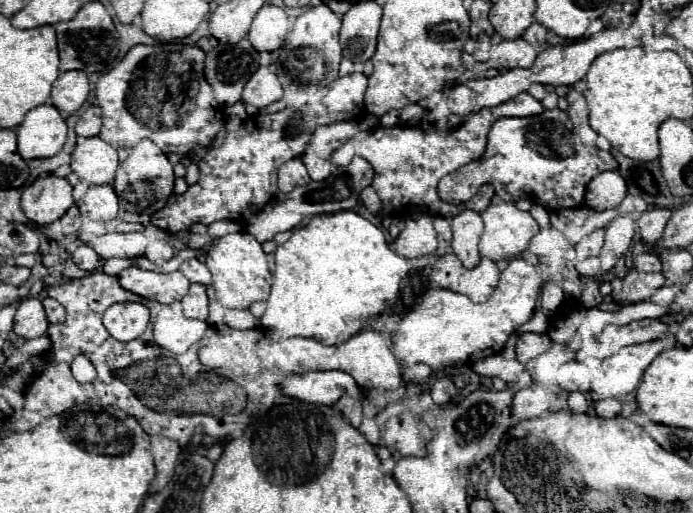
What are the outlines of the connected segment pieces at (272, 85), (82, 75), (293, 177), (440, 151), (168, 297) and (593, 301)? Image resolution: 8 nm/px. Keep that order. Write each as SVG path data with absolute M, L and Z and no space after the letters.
M260 66L256 74L248 80L242 100L264 110L278 98L282 98L282 84L278 74L272 72L268 66Z
M82 70L60 72L56 82L52 84L52 102L62 112L74 114L88 98L88 90L90 90L90 82L86 72Z
M300 158L288 160L278 170L278 188L282 192L288 192L298 184L308 184L308 182L310 182L310 176L308 176L308 172L306 172L306 168L304 168Z
M522 92L516 98L502 102L500 106L480 108L478 112L468 116L466 122L462 122L458 128L452 128L452 130L440 130L432 122L422 122L422 124L406 126L406 128L398 128L398 126L378 128L370 136L360 138L356 146L356 154L368 160L374 168L372 186L378 192L380 202L382 202L378 216L386 218L406 204L424 206L446 218L456 216L456 214L448 214L448 208L442 206L442 200L436 196L438 180L444 174L450 174L456 168L484 154L488 132L500 116L530 116L530 114L538 114L540 110L542 110L540 102L534 100L530 94Z
M132 264L126 270L122 270L118 282L120 286L124 286L124 290L162 304L182 300L190 284L182 272L158 274L158 272L142 270L138 264Z
M589 281L586 283L585 288L580 297L580 303L586 308L592 308L601 304L604 296L599 291L600 285L596 281Z

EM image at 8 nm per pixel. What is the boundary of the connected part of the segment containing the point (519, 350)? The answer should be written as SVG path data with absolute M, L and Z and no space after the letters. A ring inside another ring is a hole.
M527 332L520 336L518 342L516 342L516 360L520 364L526 364L534 356L542 354L548 346L550 346L550 342L540 342L540 334Z

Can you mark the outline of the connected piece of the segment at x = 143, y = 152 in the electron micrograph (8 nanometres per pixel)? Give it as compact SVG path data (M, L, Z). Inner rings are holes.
M142 140L130 150L130 156L118 166L118 198L120 206L134 214L152 214L166 204L174 188L172 162L162 154L162 150L152 140Z

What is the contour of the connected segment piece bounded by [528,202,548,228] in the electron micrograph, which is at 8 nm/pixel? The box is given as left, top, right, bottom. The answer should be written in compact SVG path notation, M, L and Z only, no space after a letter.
M534 202L534 204L530 206L530 210L528 210L528 212L532 214L532 218L534 218L542 228L548 228L548 216L546 216L544 206L540 206L538 202Z

